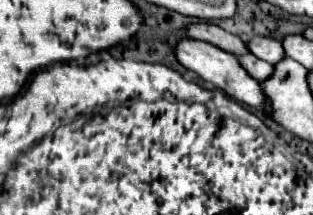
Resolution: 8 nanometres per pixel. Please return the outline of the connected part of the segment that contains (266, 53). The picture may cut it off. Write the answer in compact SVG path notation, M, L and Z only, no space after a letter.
M254 36L248 42L248 48L252 50L254 56L258 56L260 60L268 62L268 64L278 64L280 60L284 60L286 52L282 48L282 40L278 38L264 38L264 36Z

